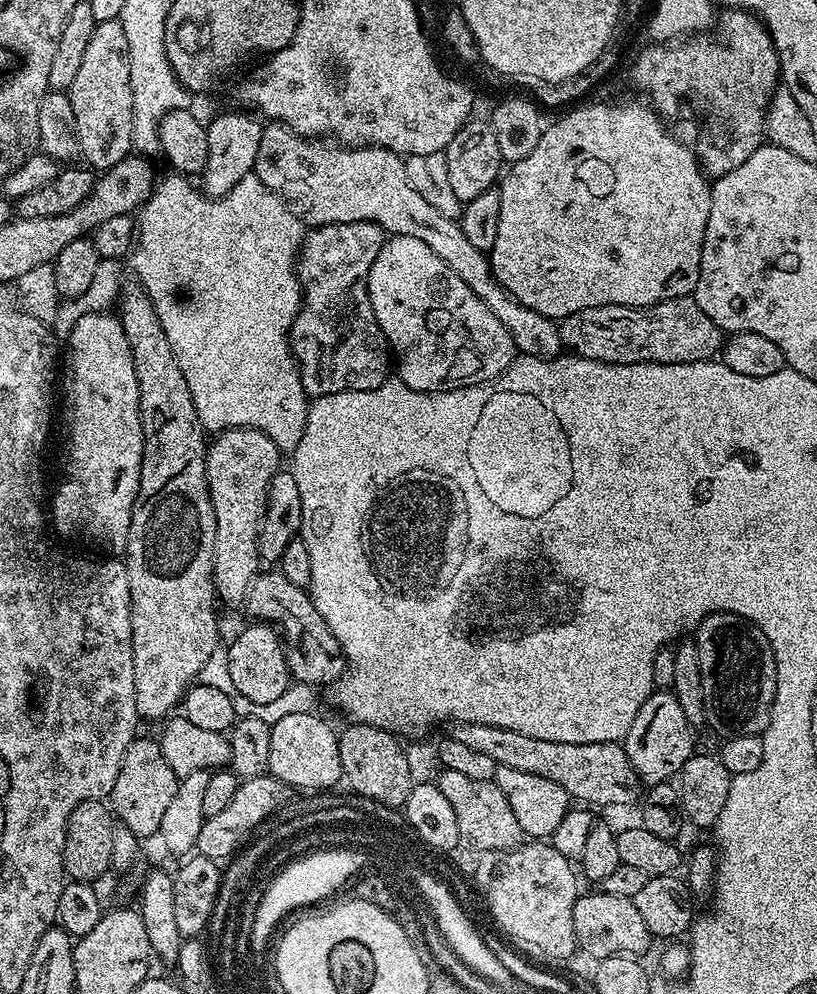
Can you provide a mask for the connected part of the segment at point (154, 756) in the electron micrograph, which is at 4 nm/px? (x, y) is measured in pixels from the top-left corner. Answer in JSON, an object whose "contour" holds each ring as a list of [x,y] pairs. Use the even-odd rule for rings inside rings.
{"contour":[[[137,738],[126,746],[118,778],[114,778],[110,807],[115,819],[125,828],[129,828],[137,838],[155,837],[162,826],[162,817],[166,814],[166,805],[174,799],[174,790],[178,790],[179,779],[170,770],[160,749],[159,739],[143,740]]]}

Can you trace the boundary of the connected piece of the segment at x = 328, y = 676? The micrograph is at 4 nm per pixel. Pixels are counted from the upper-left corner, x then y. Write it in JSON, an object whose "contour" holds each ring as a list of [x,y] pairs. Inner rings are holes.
{"contour":[[[261,571],[248,588],[246,609],[248,608],[253,621],[271,624],[278,629],[293,681],[313,686],[331,686],[346,671],[344,653],[341,652],[338,638],[334,638],[330,626],[326,626],[326,618],[318,614],[311,595],[301,588],[280,572]]]}

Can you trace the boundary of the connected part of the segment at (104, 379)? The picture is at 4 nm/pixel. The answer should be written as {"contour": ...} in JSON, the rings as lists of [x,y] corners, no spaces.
{"contour":[[[105,310],[102,312],[85,312],[77,315],[76,325],[72,328],[72,333],[68,336],[68,365],[64,368],[64,416],[68,419],[68,461],[64,464],[64,472],[68,477],[61,482],[56,488],[56,493],[51,493],[50,496],[50,520],[56,523],[56,528],[64,536],[81,536],[84,540],[89,540],[92,544],[97,544],[100,548],[105,548],[105,553],[111,554],[113,557],[123,557],[124,547],[128,541],[128,531],[130,530],[130,518],[132,517],[132,511],[134,510],[134,502],[136,501],[136,495],[138,494],[138,486],[140,485],[140,471],[142,470],[142,454],[144,453],[144,435],[142,434],[142,422],[140,421],[140,383],[138,382],[138,374],[134,374],[134,358],[130,354],[130,342],[126,342],[126,330],[124,325],[120,322],[119,315],[113,314],[111,311]]]}

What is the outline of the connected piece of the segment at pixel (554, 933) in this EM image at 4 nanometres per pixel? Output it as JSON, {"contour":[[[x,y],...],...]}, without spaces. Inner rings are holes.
{"contour":[[[522,842],[517,848],[510,848],[506,852],[485,852],[479,859],[476,864],[476,880],[480,883],[480,892],[488,903],[488,912],[497,924],[495,927],[509,941],[517,940],[518,943],[525,944],[529,952],[527,955],[532,958],[541,956],[544,960],[568,960],[572,955],[577,955],[574,902],[578,895],[578,872],[573,861],[558,854],[558,850],[554,850],[548,842]]]}

